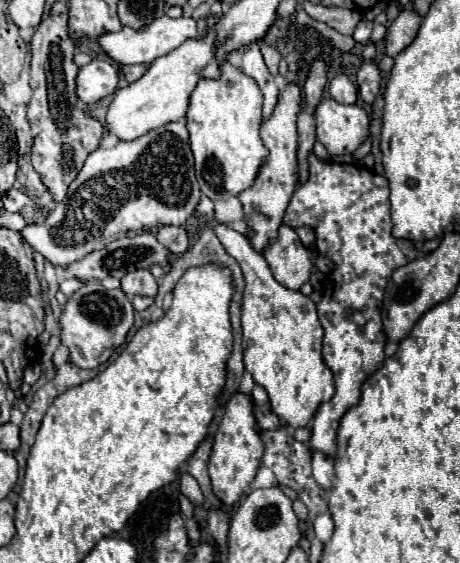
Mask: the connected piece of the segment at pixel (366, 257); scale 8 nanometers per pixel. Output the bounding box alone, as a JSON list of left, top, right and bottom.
[284,156,418,456]

